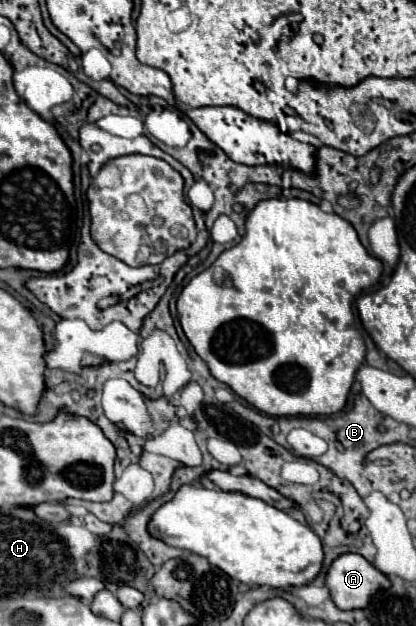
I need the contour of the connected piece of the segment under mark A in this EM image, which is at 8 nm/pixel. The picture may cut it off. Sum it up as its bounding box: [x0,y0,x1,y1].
[325,554,391,610]

